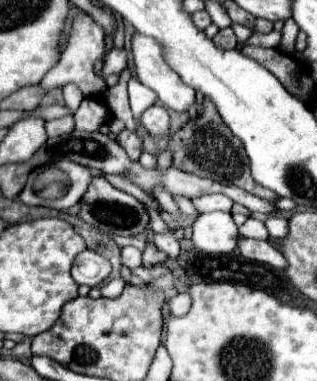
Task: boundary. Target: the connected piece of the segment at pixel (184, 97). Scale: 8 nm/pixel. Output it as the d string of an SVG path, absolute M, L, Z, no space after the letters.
M132 34L132 58L138 80L156 92L158 100L176 112L186 112L194 104L194 90L166 64L162 48L154 38Z

